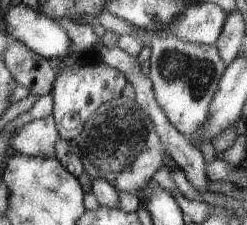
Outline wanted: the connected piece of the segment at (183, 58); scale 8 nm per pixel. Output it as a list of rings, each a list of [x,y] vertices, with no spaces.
[[[153,33],[148,39],[152,56],[146,66],[156,102],[174,128],[190,137],[198,133],[198,129],[204,129],[204,125],[208,125],[212,99],[219,90],[220,80],[228,64],[212,45],[190,43],[174,35],[160,37]]]

